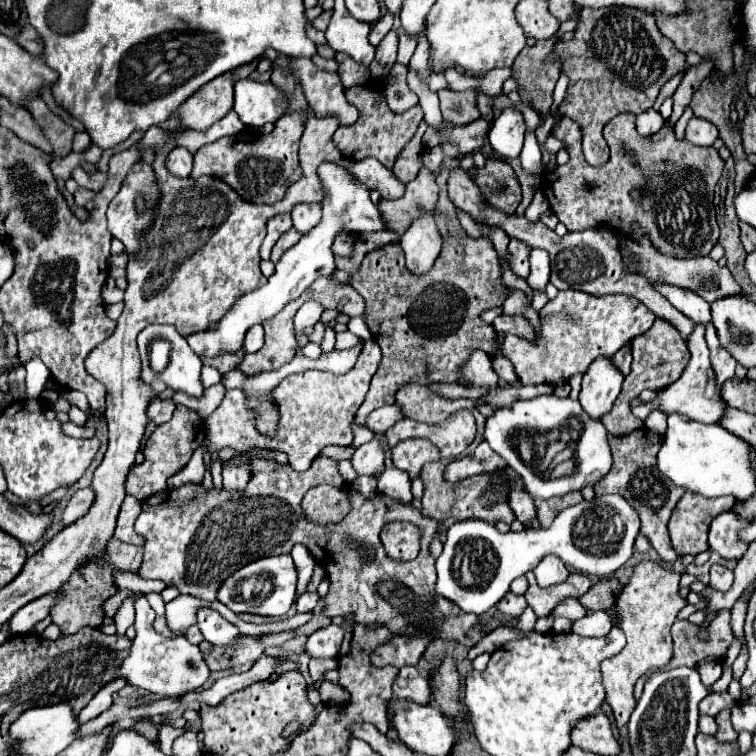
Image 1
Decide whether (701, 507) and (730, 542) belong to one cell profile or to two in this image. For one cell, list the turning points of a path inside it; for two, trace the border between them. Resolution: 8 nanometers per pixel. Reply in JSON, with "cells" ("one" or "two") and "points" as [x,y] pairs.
{"cells":"two","points":[[709,550],[708,535],[709,526],[711,525],[711,522],[720,513],[729,511],[733,508]]}

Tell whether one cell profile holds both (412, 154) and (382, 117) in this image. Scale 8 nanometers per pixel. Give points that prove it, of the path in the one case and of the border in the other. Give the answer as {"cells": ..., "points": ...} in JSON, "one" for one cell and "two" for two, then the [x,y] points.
{"cells":"two","points":[[391,169],[396,162],[396,157],[414,136],[418,125],[423,120]]}

